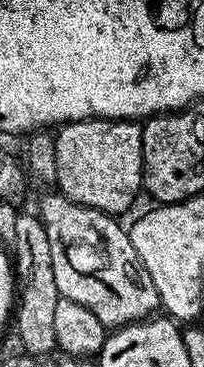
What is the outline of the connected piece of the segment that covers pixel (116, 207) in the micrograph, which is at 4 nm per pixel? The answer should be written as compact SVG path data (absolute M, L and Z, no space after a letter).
M76 120L72 124L63 125L54 137L57 150L55 187L59 195L87 208L107 212L109 216L123 217L123 212L135 202L136 195L141 195L144 182L141 125L135 120Z

